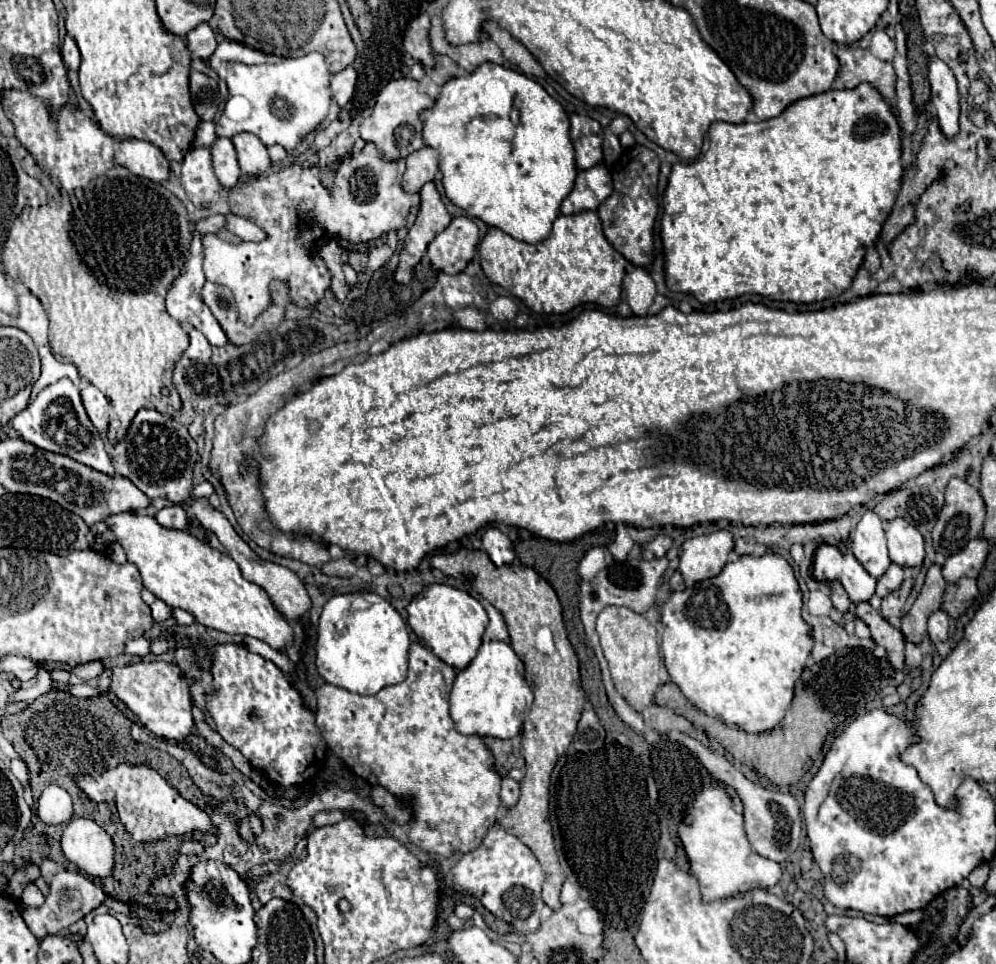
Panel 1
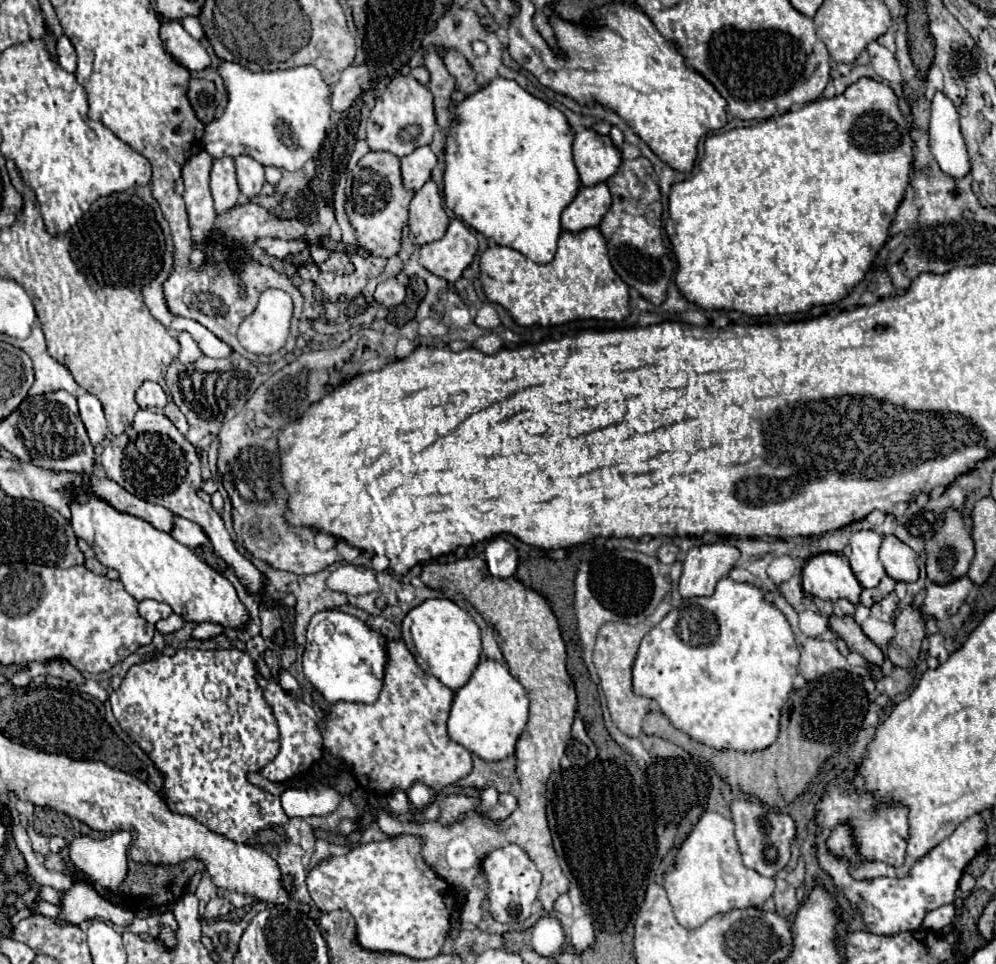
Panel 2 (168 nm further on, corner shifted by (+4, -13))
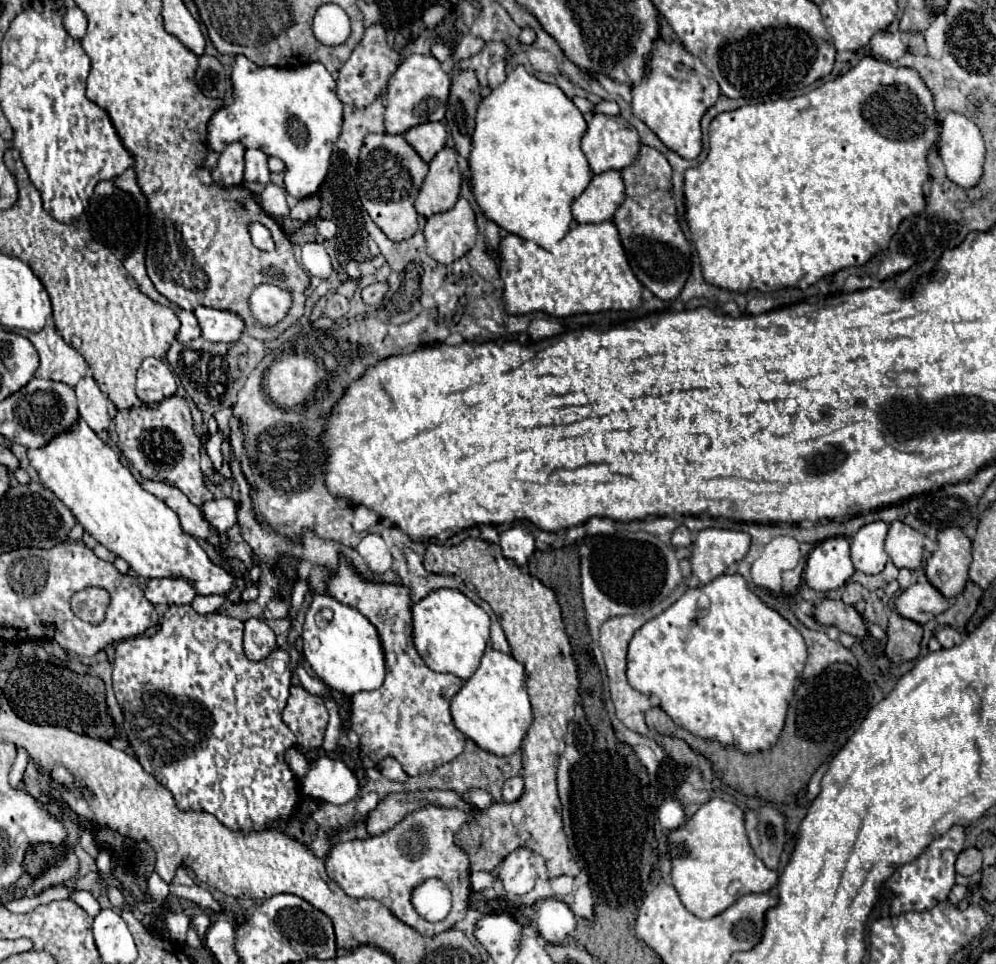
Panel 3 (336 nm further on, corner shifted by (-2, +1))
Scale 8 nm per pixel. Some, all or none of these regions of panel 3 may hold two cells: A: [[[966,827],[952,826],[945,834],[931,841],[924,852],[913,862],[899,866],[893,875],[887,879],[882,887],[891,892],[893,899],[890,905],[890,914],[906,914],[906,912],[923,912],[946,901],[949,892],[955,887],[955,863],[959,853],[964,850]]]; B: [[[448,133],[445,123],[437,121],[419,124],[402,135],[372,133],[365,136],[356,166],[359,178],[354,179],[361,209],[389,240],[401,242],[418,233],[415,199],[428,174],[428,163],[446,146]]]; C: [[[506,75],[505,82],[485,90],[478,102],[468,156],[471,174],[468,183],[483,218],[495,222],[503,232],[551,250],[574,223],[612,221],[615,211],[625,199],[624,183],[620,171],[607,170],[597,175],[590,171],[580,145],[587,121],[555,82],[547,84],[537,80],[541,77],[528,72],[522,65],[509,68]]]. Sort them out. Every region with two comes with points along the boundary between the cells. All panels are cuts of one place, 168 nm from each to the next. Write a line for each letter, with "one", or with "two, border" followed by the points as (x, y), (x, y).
A: one
B: two, border (402, 135), (421, 159), (427, 163)
C: two, border (593, 174), (584, 190), (570, 204), (569, 208), (574, 222)

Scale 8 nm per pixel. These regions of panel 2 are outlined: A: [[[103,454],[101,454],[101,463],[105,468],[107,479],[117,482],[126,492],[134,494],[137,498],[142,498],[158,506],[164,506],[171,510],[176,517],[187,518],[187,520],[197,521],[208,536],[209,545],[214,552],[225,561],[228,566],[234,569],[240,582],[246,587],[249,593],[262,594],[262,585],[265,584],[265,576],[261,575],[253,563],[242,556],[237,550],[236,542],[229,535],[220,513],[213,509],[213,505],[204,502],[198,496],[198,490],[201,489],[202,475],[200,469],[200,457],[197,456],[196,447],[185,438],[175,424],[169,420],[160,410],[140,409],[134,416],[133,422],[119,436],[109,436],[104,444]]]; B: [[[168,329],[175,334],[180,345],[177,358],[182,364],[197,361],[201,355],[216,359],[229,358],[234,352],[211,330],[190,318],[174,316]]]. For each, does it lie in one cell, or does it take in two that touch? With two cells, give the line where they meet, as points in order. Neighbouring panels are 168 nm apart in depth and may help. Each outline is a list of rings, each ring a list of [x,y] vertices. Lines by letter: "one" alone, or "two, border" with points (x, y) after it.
A: one
B: two, border (175, 334), (179, 331), (186, 331), (203, 354)

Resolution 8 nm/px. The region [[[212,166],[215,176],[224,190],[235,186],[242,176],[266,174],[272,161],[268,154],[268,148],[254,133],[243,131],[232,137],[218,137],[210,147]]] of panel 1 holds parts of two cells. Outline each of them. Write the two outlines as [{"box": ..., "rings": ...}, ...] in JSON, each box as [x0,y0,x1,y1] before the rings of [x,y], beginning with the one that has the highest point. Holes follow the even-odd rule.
[{"box":[230,131,272,176],"rings":[[[243,131],[230,137],[235,147],[237,161],[242,176],[266,174],[272,161],[268,154],[268,148],[254,133]]]},{"box":[210,137,242,190],"rings":[[[218,137],[210,147],[215,176],[224,190],[235,186],[242,177],[235,147],[230,138]]]}]

